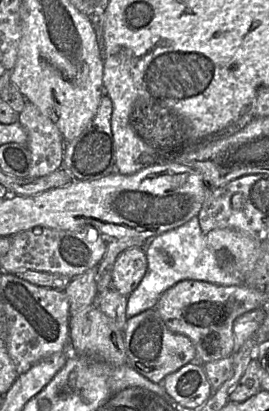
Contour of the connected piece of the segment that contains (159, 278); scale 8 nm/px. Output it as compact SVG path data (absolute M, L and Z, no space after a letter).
M197 215L185 224L149 240L146 246L148 269L138 287L128 296L126 310L128 318L154 308L159 297L182 280L201 280L223 286L246 284L244 276L234 274L232 270L227 270L222 265L220 257L208 245L205 234Z

